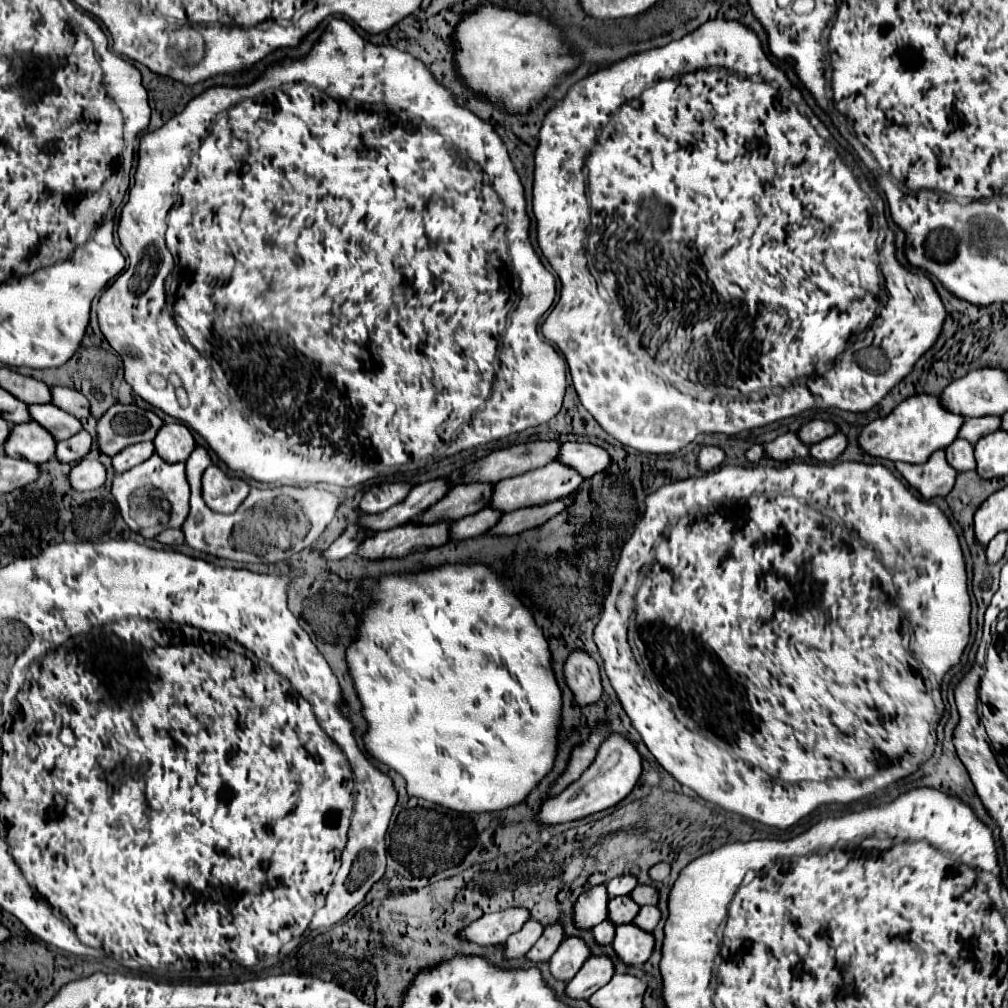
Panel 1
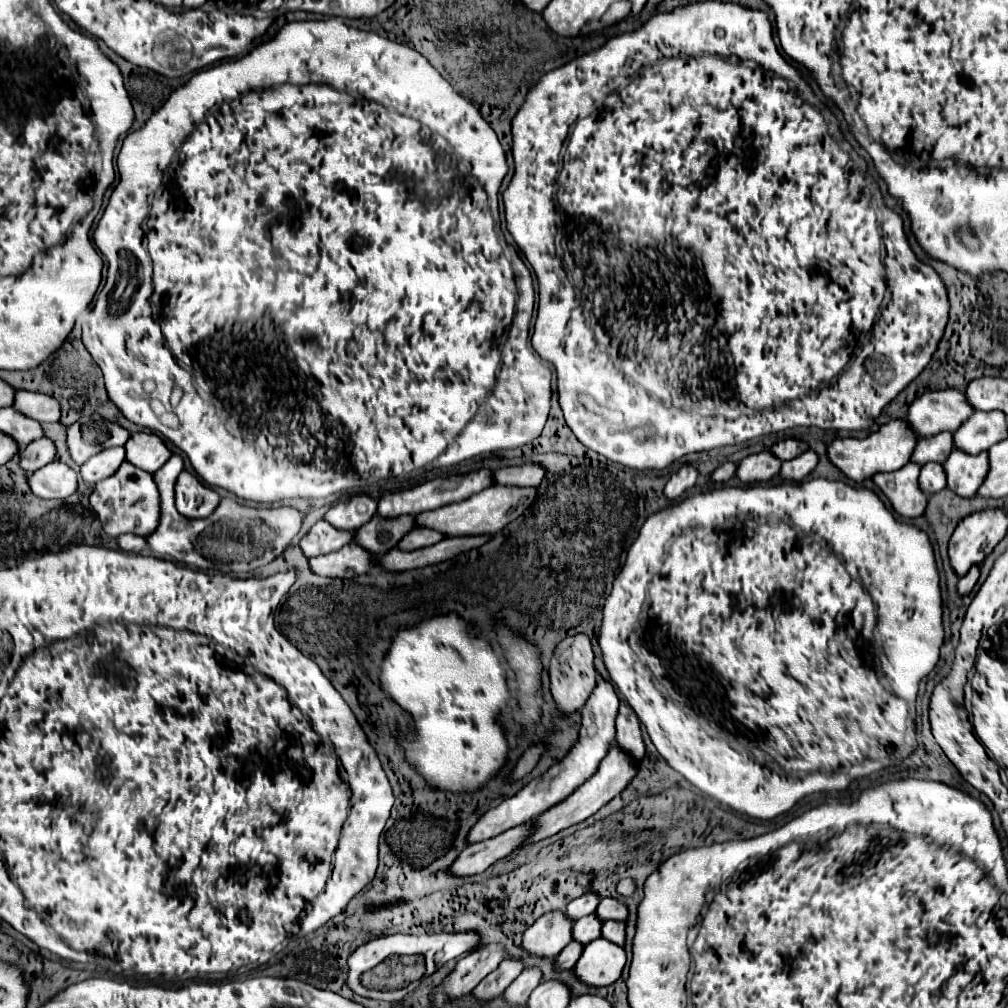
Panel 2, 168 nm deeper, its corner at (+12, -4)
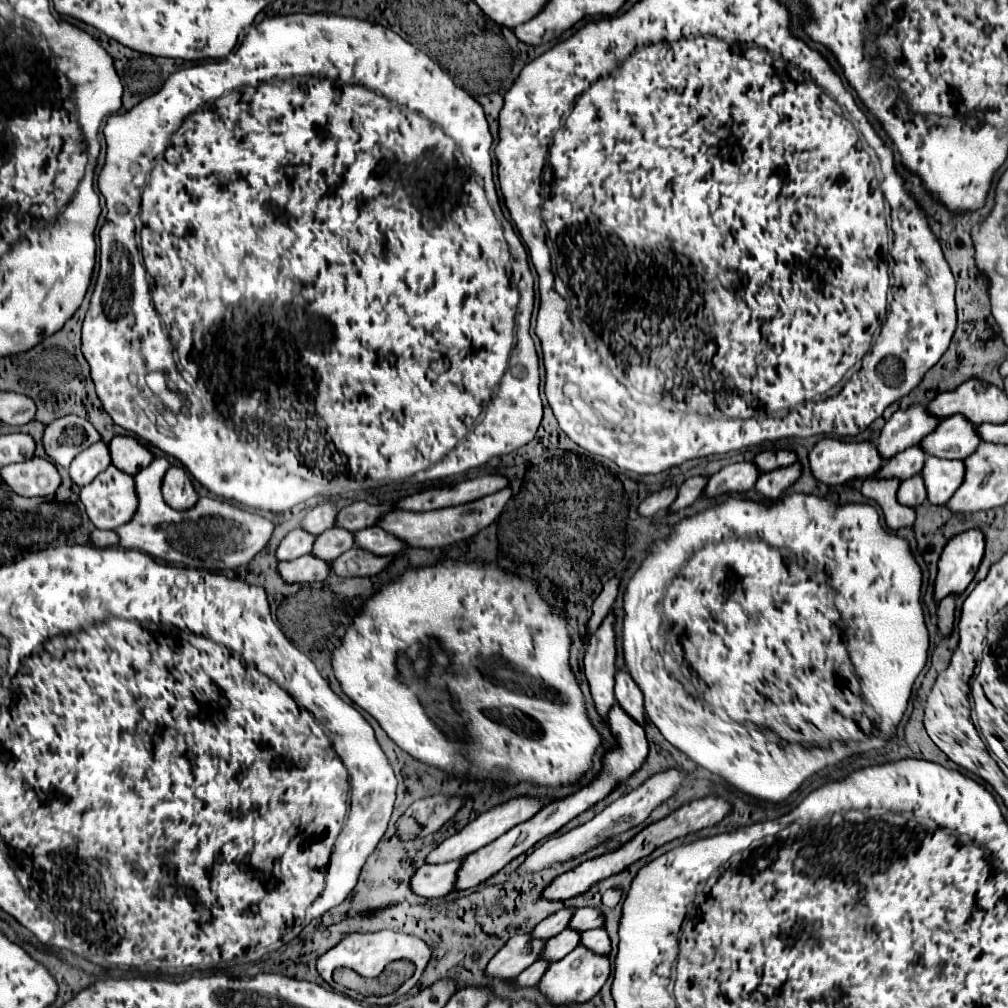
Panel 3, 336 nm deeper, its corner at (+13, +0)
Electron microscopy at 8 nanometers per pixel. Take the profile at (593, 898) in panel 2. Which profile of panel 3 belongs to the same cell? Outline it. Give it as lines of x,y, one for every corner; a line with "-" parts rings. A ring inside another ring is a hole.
562,908
554,914
550,914
548,918
544,918
534,930
532,934
538,936
538,938
552,938
556,934
560,934
566,926
568,926
568,920
574,916
576,908

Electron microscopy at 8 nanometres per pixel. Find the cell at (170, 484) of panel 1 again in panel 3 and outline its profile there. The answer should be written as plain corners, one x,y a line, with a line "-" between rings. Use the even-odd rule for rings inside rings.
110,466
108,470
100,472
88,486
82,486
80,502
86,506
86,512
96,528
102,530
116,530
124,524
128,524
136,510
138,510
138,496
134,486
134,476
128,472
120,472
120,468

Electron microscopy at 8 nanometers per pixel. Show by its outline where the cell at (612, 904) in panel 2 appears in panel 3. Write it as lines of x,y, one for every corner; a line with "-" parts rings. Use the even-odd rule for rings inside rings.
578,908
570,920
570,926
584,932
590,928
600,928
604,924
604,914
598,908

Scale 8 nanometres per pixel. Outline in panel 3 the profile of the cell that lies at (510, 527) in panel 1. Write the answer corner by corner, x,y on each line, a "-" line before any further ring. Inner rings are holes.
352,548
332,562
332,570
340,576
376,576
386,570
394,556
378,556
364,548

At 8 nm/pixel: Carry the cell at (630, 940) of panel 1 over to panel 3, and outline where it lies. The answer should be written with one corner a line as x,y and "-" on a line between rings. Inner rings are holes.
586,946
574,948
568,956
558,962
552,962
548,972
538,982
540,990
554,1002
554,1004
568,1004
568,1002
586,1002
600,992
604,982
610,976
610,958
608,954
596,954

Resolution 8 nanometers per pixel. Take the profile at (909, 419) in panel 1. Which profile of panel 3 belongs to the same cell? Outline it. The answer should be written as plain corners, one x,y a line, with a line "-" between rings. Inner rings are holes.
822,438
820,442
816,442
816,446
812,448
808,458
810,458
810,468
812,468
814,478
828,484
828,486
846,484
846,482
852,482
852,480
866,480
872,474
876,474
886,462
880,456
876,444
870,442
870,440
844,442
844,440
836,440
836,438

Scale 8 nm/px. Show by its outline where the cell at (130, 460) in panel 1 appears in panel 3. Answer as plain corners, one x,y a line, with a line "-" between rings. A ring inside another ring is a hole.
96,442
92,448
86,448
76,460
70,464
70,478
78,486
86,486
100,472
104,472
112,464
110,448
104,442

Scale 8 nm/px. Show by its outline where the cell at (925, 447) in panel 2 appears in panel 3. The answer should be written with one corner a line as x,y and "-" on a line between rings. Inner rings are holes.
912,446
912,448
906,448
904,452
898,452
896,456
892,456
876,476
906,480
906,478
918,474
920,468
924,468
924,460
926,460
926,452
920,446

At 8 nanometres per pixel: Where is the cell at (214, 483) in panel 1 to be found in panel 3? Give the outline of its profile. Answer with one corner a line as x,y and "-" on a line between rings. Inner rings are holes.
172,466
166,472
164,484
162,484
162,494
164,494
166,504
180,512
190,510
198,502
198,492
194,490
190,476
186,474
184,468
176,468
176,466

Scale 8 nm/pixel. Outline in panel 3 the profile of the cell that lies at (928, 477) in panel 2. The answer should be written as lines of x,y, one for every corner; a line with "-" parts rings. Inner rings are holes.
916,474
916,476
912,476
912,480
904,480
904,484
900,484
898,500
902,500
902,504
914,506
914,508
926,500
926,488
924,488
922,474

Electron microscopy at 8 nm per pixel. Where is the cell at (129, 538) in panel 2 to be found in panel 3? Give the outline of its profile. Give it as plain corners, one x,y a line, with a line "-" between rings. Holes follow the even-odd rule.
94,530
92,532
92,542
94,542
94,546
108,548
108,546
118,546
120,538
112,530

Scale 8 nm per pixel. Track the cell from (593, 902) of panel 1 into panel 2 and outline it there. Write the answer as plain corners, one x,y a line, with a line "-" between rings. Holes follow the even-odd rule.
547,912
523,934
523,950
529,956
553,958
571,942
573,922
565,920
565,912

